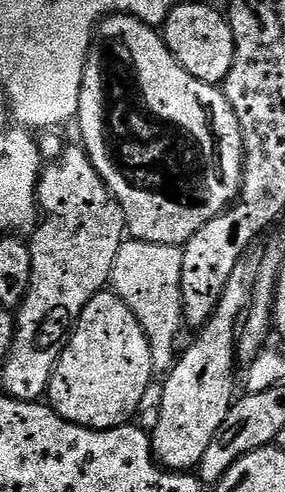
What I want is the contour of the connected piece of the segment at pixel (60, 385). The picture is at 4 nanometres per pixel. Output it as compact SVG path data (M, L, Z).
M101 291L86 303L79 319L72 327L70 336L59 350L56 365L52 368L52 378L46 394L47 404L52 406L62 419L87 429L116 429L129 424L140 409L144 396L148 393L148 384L154 378L150 343L130 307L122 303L118 294Z

